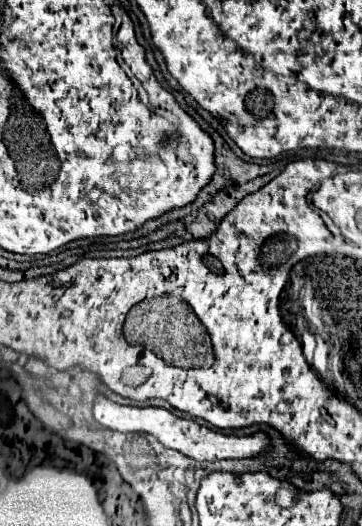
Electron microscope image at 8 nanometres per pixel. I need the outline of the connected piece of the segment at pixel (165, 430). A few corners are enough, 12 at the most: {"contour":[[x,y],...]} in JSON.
{"contour":[[97,396],[95,420],[153,434],[199,462],[253,458],[263,432],[225,436],[165,408],[121,406]]}

